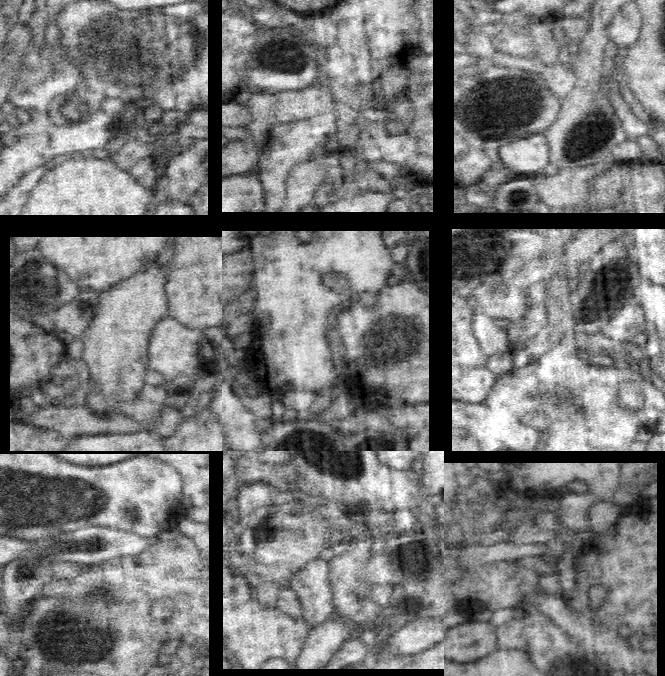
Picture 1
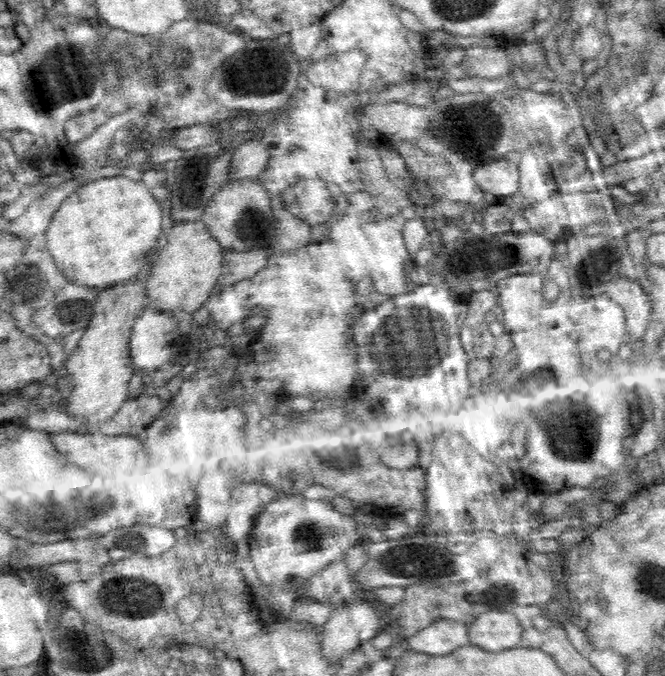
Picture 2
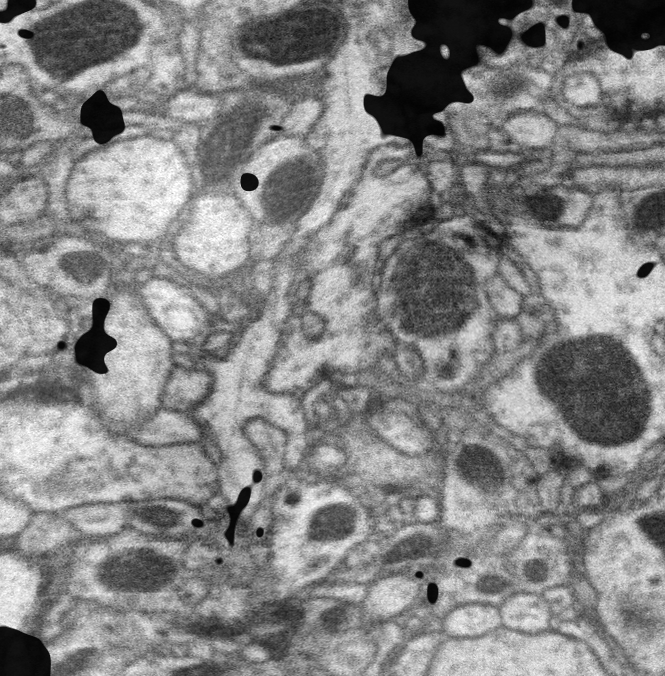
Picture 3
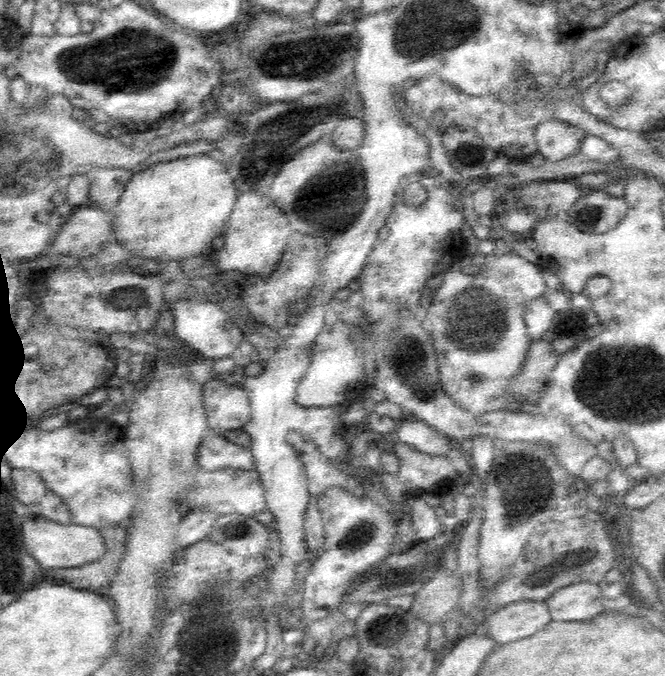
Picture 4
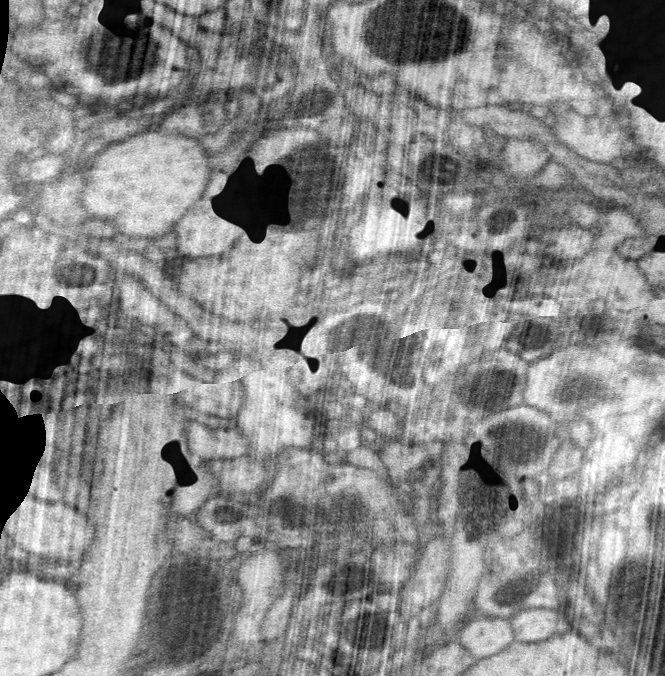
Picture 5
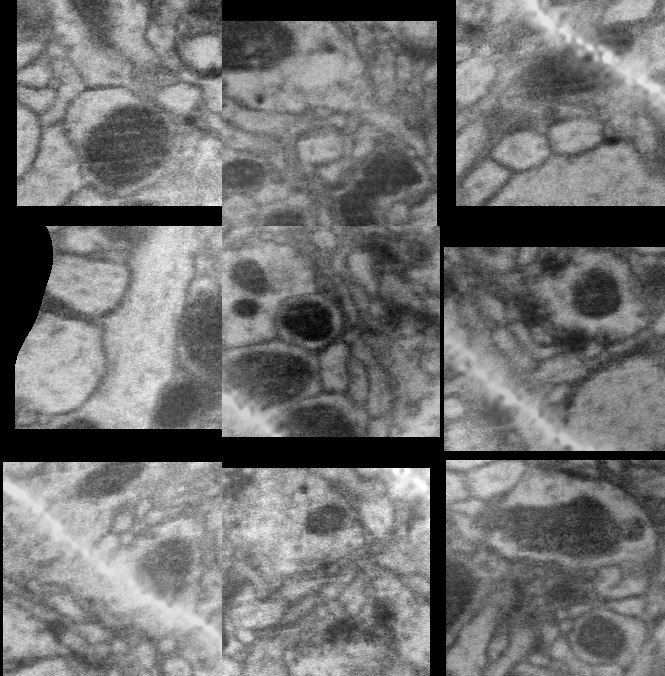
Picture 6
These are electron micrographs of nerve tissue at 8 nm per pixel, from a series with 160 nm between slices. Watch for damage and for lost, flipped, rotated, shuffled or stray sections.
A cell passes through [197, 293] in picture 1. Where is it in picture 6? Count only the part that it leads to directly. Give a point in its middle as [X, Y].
[55, 177]

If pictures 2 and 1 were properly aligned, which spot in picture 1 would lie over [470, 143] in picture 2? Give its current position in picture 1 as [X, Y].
[500, 121]

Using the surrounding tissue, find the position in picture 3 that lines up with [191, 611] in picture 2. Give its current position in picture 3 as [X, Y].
[196, 590]

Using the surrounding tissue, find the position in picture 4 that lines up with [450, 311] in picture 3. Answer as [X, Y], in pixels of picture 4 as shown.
[492, 336]

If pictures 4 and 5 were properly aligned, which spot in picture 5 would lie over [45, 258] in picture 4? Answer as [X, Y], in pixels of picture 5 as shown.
[2, 229]

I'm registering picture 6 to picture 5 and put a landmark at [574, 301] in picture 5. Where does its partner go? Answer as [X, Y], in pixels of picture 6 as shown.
[385, 269]

